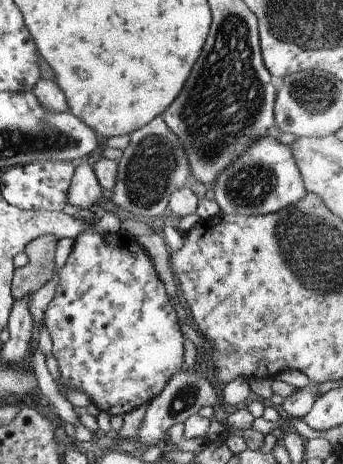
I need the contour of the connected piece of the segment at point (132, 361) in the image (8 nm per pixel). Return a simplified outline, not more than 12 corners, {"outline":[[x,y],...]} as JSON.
{"outline":[[80,233],[43,325],[58,391],[148,403],[183,336],[134,236]]}

